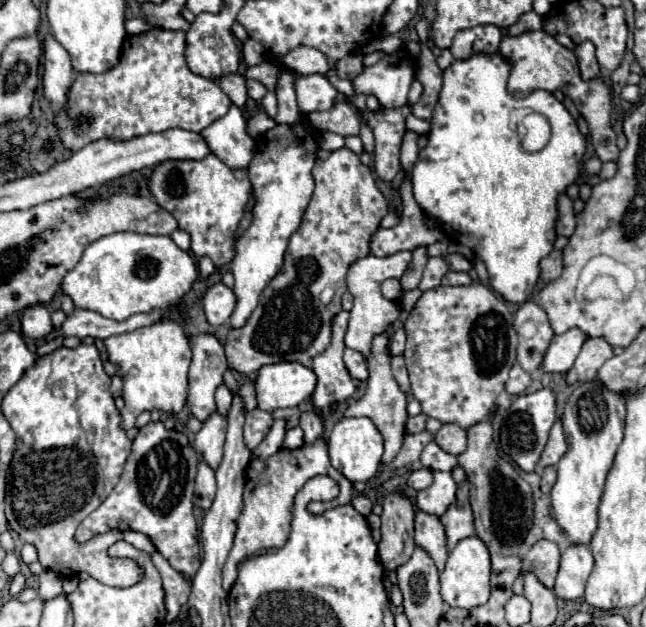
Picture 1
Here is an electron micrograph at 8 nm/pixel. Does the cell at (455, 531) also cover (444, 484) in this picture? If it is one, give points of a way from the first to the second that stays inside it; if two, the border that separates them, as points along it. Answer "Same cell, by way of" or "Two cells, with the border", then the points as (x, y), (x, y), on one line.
Two cells, with the border (440, 517), (456, 501), (457, 483), (454, 481), (451, 472)

